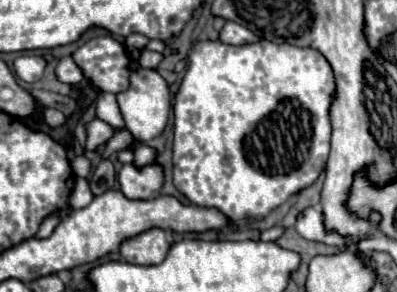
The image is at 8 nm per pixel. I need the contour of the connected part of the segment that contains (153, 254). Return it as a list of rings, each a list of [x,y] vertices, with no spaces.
[[[148,229],[132,239],[126,239],[120,245],[120,255],[128,263],[136,265],[158,265],[164,261],[170,249],[170,241],[166,231],[162,229]]]

